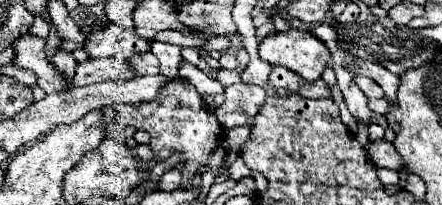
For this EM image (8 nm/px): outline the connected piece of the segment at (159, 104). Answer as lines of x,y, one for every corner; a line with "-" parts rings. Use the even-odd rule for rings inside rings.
180,78
173,79
164,87
158,99
144,105
118,105
116,115
124,125
132,125
136,129
148,131
150,147
154,149
154,159
162,161
172,151
180,151
184,159
184,177
180,181
180,189
188,189
192,173
196,173
206,161
208,153
220,143
222,127
216,117
208,115
202,107
202,97
196,88
188,81
-
168,95
168,97
166,97

